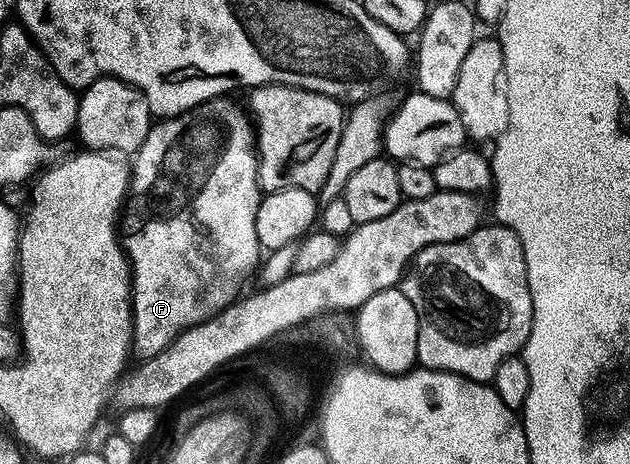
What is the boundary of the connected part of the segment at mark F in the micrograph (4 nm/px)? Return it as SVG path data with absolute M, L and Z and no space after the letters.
M230 97L210 99L191 111L163 118L151 126L148 137L139 145L132 155L132 170L130 172L130 190L124 204L124 214L120 219L120 242L122 250L126 252L132 264L132 310L134 313L134 338L132 351L143 360L150 359L156 353L165 349L173 339L177 339L187 327L201 323L211 313L217 312L231 298L238 278L245 271L259 266L260 248L256 237L256 209L262 200L263 192L258 182L258 148L256 146L256 131L252 126L252 119L245 110L242 111L230 100Z

